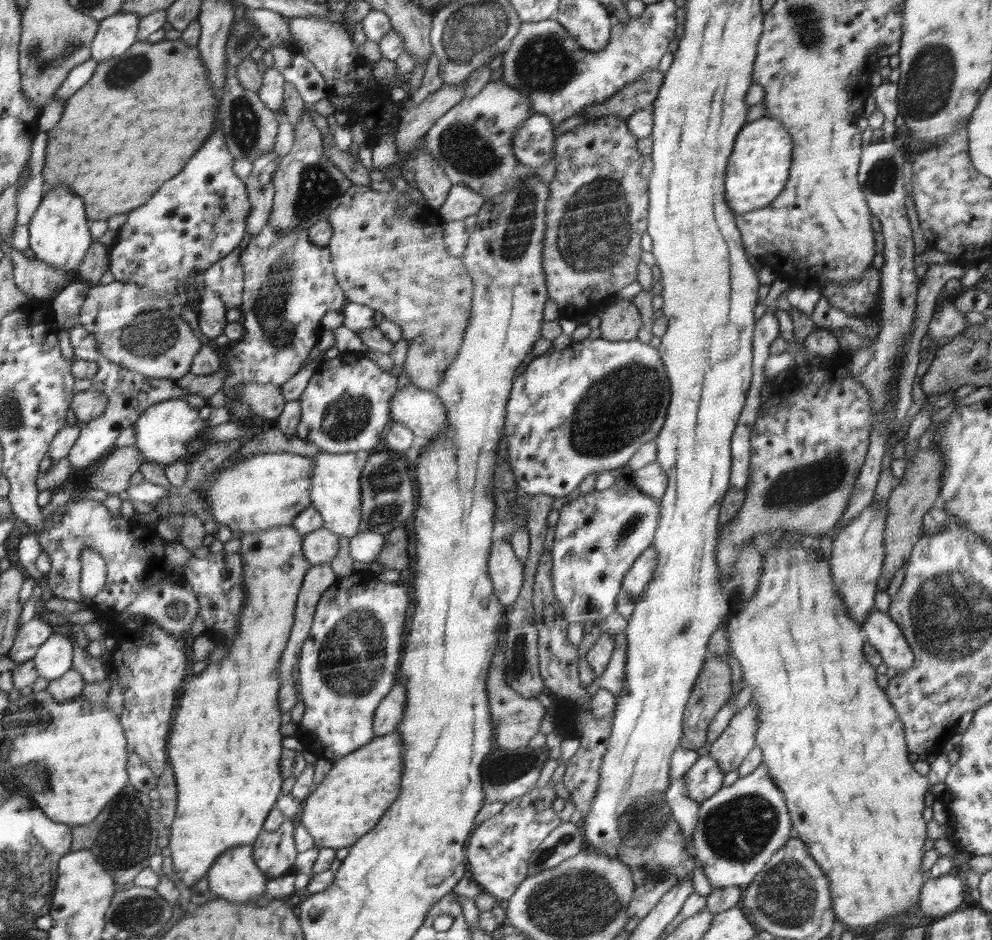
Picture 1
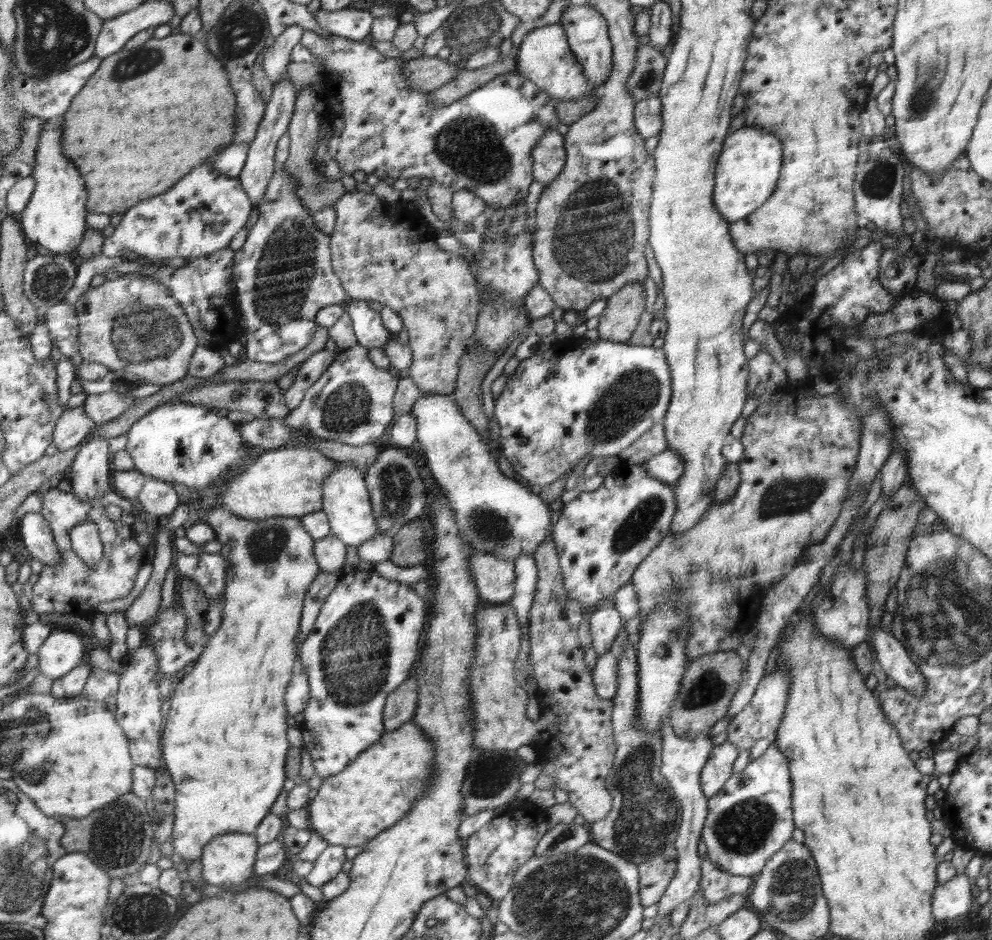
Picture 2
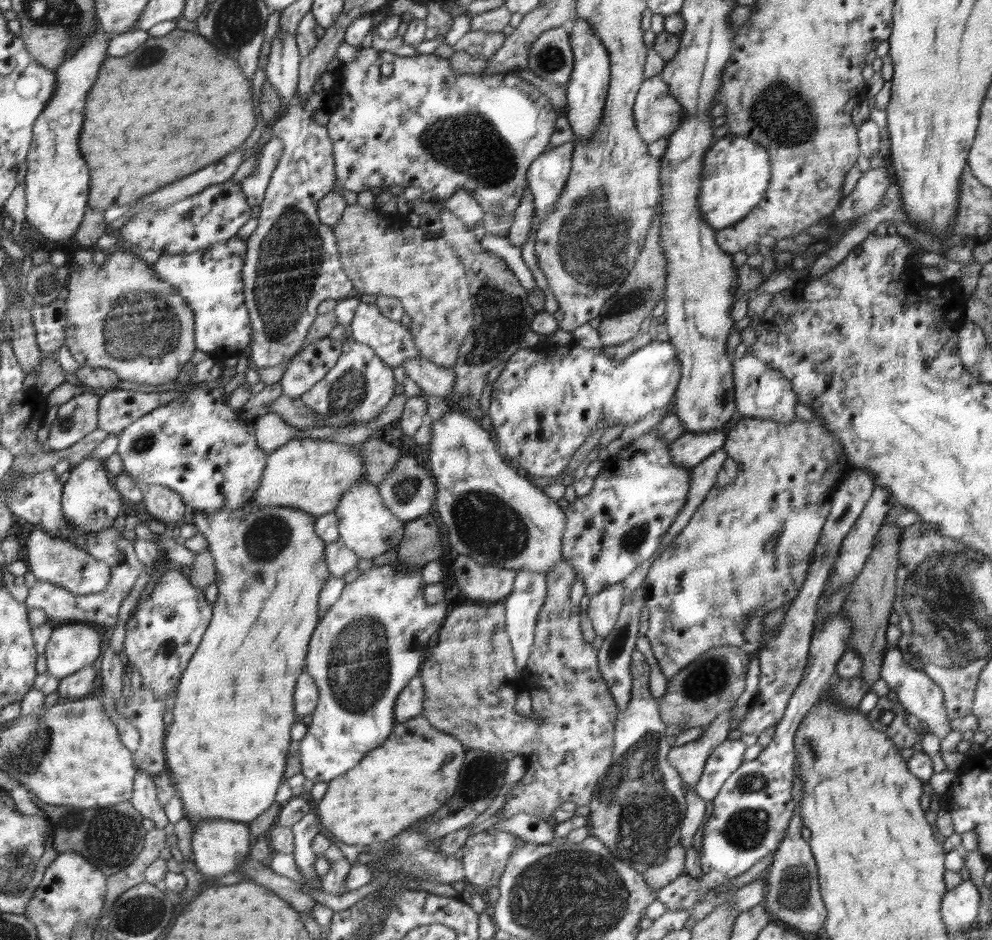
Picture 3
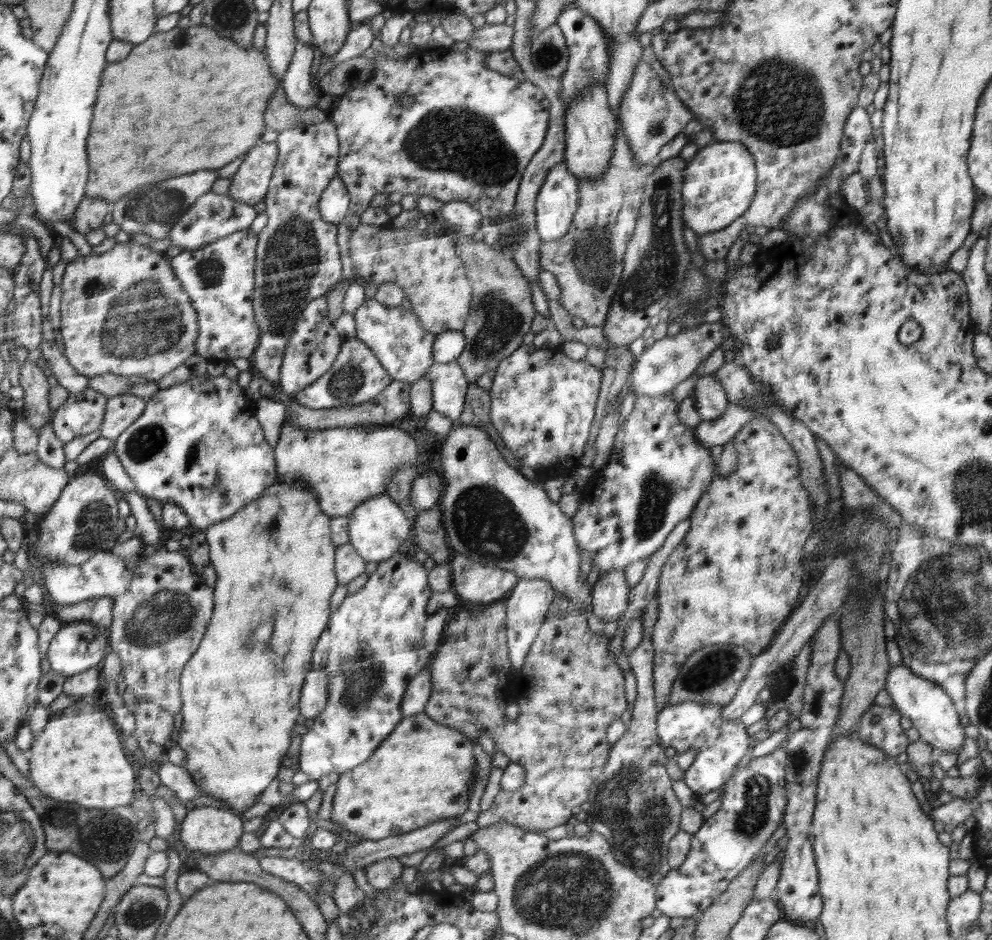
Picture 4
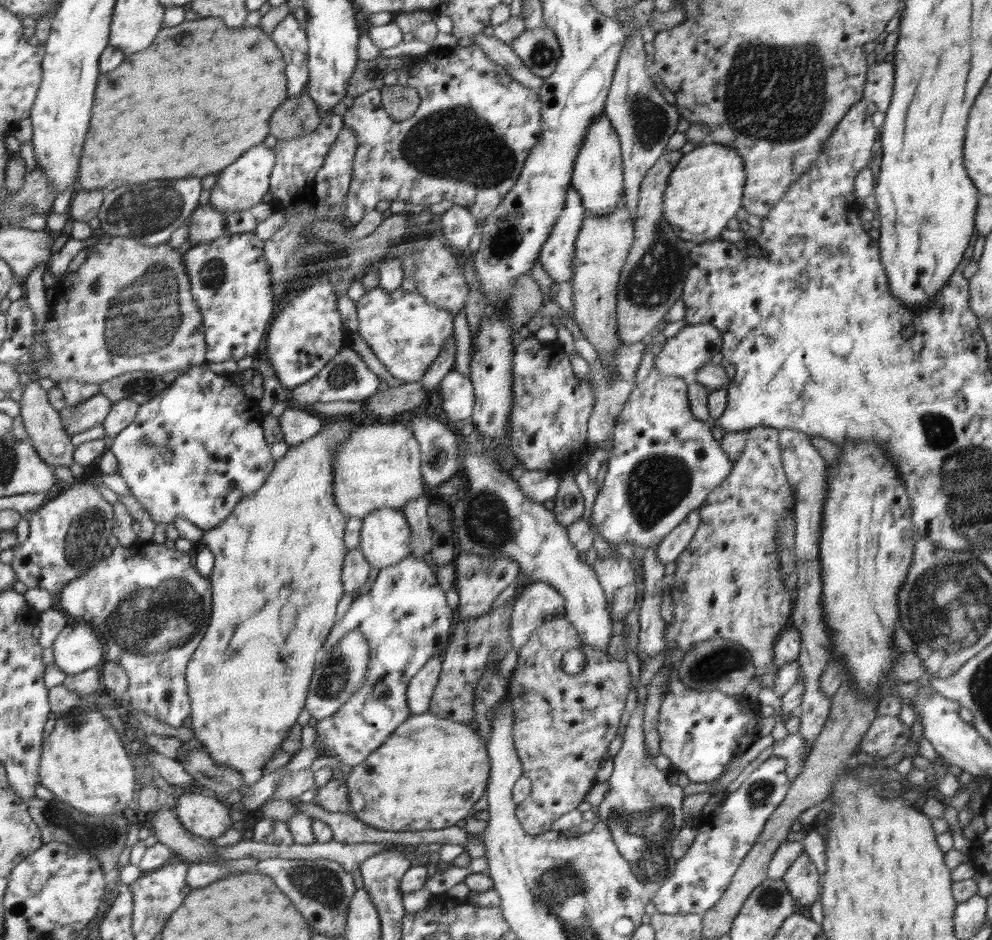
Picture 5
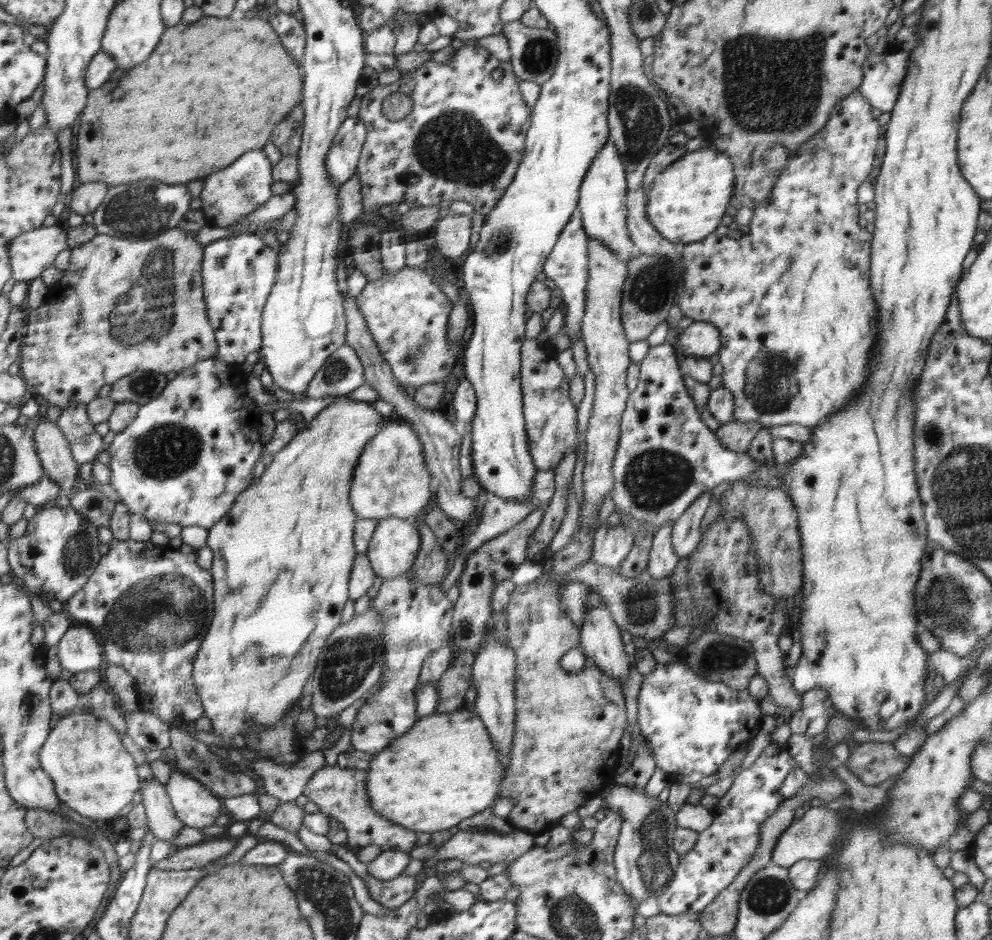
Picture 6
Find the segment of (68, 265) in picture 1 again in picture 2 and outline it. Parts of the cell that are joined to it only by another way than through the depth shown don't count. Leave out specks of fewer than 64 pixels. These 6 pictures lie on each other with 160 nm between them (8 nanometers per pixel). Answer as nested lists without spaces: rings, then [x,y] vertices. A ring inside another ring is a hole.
[[[60,119],[46,120],[39,134],[35,163],[31,172],[36,188],[26,208],[19,213],[27,242],[37,243],[56,254],[69,254],[83,242],[86,230],[86,186],[72,162],[62,154]]]

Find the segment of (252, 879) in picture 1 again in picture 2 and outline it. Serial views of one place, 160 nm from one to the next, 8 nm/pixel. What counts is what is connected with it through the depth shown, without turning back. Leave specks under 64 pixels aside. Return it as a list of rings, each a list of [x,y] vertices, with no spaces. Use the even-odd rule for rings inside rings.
[[[226,833],[212,838],[204,850],[202,878],[208,884],[240,884],[252,876],[259,843],[254,834]]]

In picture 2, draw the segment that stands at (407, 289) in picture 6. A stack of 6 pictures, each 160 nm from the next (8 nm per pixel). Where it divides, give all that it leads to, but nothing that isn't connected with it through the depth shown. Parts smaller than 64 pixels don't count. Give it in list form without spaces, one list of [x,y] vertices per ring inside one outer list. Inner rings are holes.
[[[349,299],[345,306],[351,318],[358,345],[368,349],[383,348],[391,337],[399,339],[397,335],[391,335],[388,332],[387,328],[383,326],[382,315],[368,307],[366,301]]]

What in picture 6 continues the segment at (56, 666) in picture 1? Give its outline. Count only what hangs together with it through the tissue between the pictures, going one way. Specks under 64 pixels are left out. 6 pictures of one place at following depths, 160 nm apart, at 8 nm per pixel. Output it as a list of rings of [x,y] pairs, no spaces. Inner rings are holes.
[[[70,627],[57,646],[60,666],[70,673],[83,673],[102,666],[103,645],[86,627]]]

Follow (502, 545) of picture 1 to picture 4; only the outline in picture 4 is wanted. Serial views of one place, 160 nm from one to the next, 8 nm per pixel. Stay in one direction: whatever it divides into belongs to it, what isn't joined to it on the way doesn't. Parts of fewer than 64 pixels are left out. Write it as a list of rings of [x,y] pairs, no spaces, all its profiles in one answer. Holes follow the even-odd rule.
[[[457,555],[451,562],[452,588],[464,601],[490,604],[515,589],[519,576],[499,567],[482,566],[466,556]]]

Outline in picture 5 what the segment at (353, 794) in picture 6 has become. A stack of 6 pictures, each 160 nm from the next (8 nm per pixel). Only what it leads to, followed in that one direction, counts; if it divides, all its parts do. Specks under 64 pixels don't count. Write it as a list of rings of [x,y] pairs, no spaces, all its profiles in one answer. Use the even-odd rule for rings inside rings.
[[[330,779],[324,786],[316,787],[313,802],[330,813],[352,815],[350,808],[349,788],[345,781]]]

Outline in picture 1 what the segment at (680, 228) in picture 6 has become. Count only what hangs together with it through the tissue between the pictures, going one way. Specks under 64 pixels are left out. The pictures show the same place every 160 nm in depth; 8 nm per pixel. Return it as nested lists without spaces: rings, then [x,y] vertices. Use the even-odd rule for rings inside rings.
[[[763,117],[744,126],[744,134],[736,137],[736,154],[728,167],[728,202],[736,214],[768,206],[788,182],[792,162],[792,137],[776,118]]]

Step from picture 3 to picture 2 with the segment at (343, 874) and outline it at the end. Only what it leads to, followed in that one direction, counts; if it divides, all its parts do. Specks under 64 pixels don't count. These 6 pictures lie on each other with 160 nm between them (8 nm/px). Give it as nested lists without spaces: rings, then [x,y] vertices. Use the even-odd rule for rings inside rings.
[[[328,845],[320,856],[314,861],[312,870],[304,876],[311,887],[320,887],[330,882],[337,874],[342,872],[342,864],[346,862],[344,856],[345,846]]]

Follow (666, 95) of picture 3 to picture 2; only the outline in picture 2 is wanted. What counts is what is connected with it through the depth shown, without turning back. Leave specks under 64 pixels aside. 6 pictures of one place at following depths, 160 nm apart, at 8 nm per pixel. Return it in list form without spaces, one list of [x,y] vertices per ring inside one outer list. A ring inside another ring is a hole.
[[[658,93],[641,98],[635,105],[635,126],[644,138],[662,130],[662,103]]]

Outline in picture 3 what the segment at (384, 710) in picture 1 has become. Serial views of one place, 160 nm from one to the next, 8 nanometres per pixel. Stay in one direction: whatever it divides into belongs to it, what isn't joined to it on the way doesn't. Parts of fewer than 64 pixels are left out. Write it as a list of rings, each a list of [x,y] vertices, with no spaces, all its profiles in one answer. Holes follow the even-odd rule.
[[[414,676],[400,692],[394,705],[396,724],[406,722],[420,715],[425,699],[425,688],[420,676]]]

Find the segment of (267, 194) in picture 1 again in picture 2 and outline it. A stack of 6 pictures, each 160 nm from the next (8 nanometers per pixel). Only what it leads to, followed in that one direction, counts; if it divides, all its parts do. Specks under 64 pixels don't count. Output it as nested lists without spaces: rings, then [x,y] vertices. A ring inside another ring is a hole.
[[[286,75],[286,78],[282,78],[278,84],[273,86],[273,94],[269,98],[267,106],[267,117],[264,118],[263,124],[260,125],[255,139],[249,144],[247,160],[237,178],[251,199],[254,208],[257,208],[261,199],[264,198],[266,188],[268,188],[268,184],[272,180],[276,168],[275,150],[277,142],[287,131],[290,120],[293,118],[296,97],[294,86],[292,86],[292,82],[288,80],[288,75]]]

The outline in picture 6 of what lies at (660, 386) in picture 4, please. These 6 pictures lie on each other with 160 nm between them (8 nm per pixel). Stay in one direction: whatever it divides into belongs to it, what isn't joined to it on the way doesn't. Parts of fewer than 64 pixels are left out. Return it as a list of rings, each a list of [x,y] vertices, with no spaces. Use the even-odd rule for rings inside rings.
[[[695,322],[681,331],[677,338],[676,353],[691,357],[711,357],[720,348],[718,328],[708,322]]]

